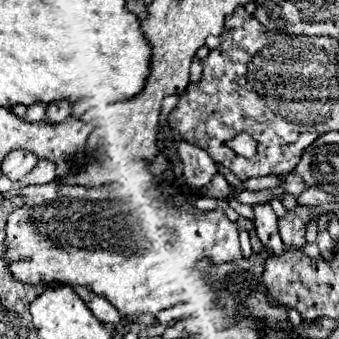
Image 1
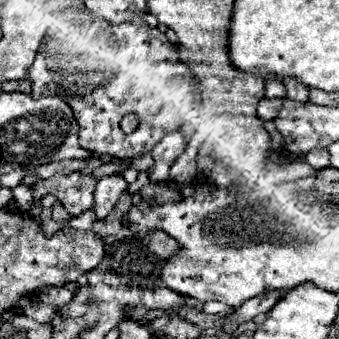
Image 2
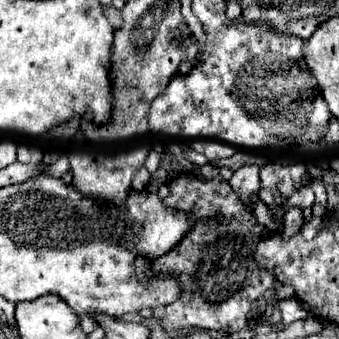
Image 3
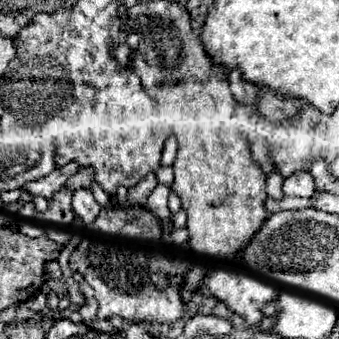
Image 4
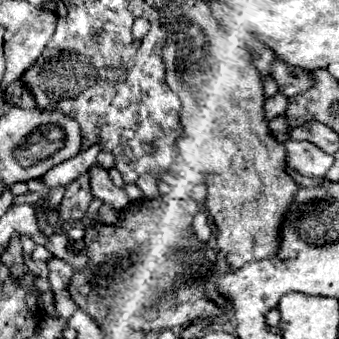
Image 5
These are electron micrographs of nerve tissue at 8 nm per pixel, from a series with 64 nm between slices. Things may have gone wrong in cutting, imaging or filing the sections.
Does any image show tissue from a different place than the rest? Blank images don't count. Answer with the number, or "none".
none

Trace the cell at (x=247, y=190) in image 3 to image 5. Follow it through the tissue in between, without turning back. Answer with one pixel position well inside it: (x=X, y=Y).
(x=104, y=187)

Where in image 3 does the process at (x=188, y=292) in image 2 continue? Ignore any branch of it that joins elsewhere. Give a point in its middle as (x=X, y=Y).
(x=42, y=237)

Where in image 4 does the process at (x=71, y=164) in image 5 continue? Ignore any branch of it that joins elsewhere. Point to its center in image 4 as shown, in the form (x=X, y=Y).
(x=47, y=186)

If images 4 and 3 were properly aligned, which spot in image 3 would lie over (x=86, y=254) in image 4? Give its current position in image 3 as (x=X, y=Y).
(x=254, y=266)

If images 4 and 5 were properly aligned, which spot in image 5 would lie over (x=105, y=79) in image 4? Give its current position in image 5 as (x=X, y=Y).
(x=132, y=67)

